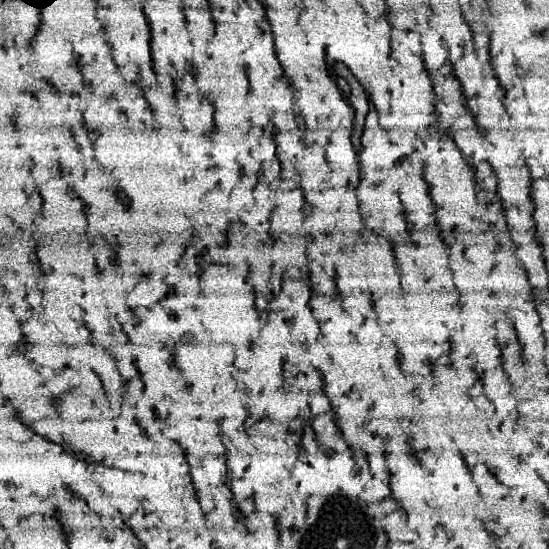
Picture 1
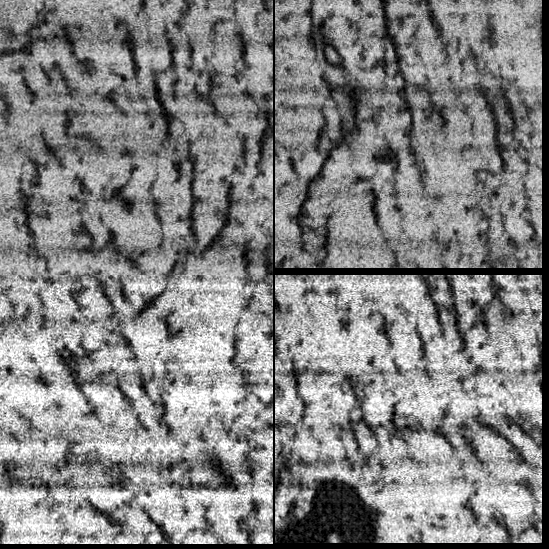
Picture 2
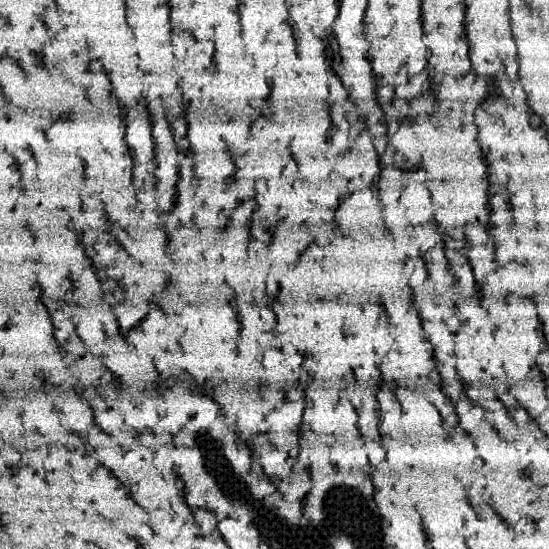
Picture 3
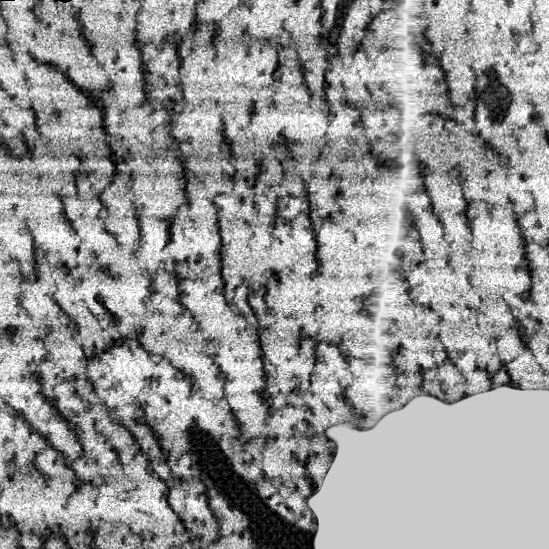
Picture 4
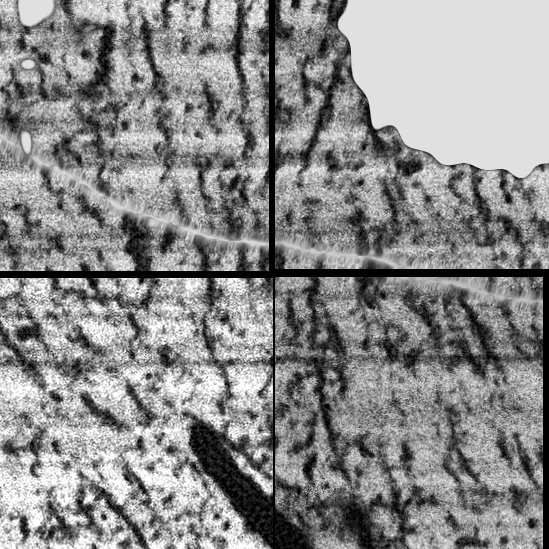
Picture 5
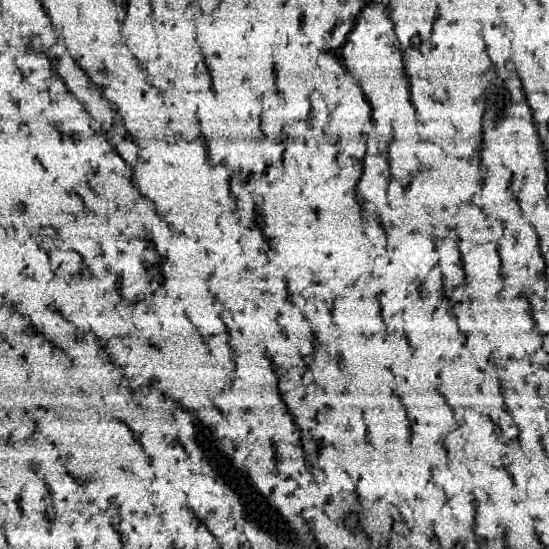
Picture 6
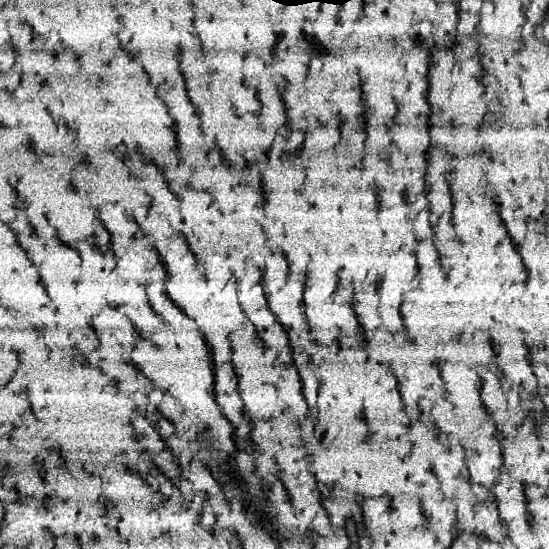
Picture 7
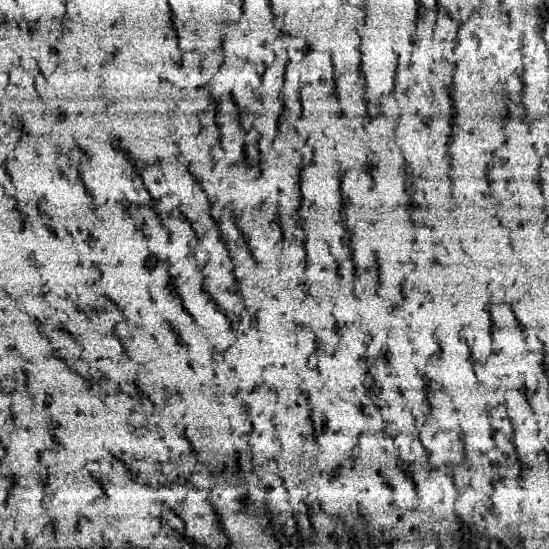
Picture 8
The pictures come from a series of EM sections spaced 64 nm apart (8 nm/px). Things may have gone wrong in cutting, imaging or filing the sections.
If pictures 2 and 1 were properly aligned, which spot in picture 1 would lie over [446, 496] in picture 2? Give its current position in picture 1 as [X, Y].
[453, 502]

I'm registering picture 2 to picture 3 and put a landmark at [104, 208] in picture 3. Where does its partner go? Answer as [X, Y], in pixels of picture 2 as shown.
[102, 208]

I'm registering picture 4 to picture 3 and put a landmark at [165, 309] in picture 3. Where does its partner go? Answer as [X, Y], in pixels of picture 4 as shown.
[165, 313]

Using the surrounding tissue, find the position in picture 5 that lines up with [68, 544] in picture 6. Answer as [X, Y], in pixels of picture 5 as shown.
[70, 548]

